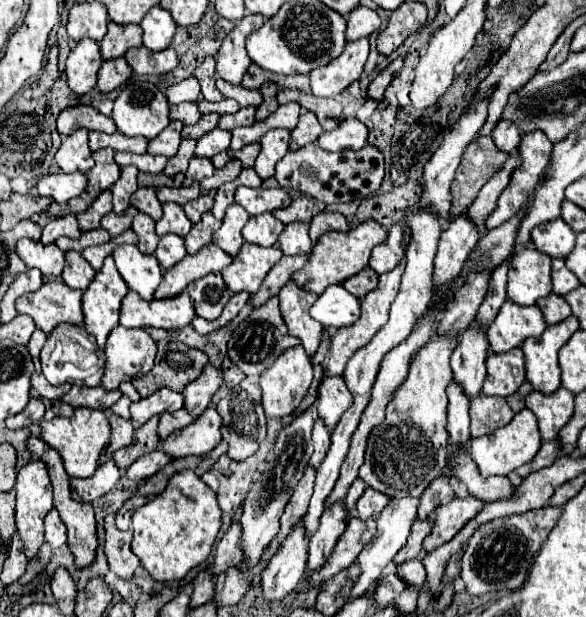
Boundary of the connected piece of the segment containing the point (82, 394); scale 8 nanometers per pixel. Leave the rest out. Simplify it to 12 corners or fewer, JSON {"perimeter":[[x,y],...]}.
{"perimeter":[[72,387],[62,401],[108,411],[122,393],[98,387]]}

